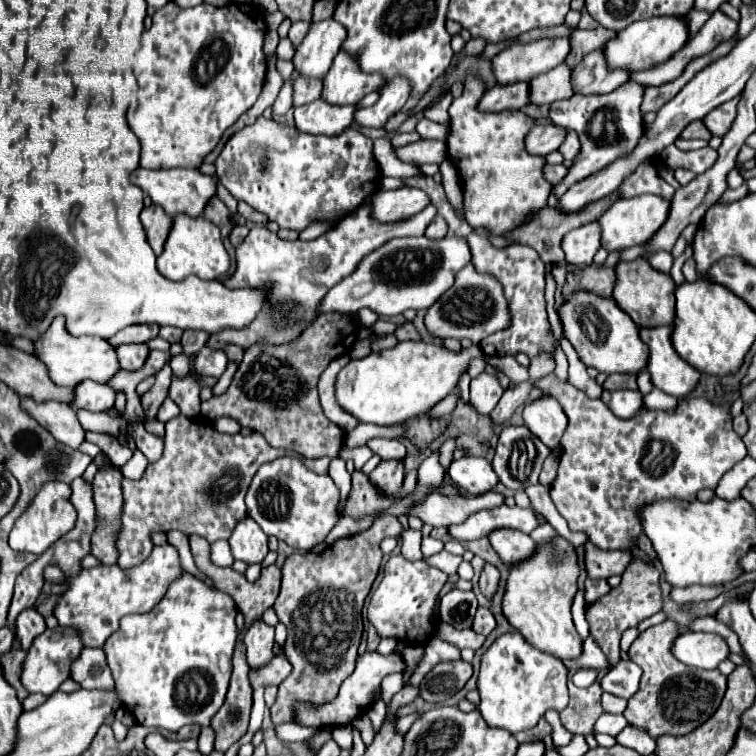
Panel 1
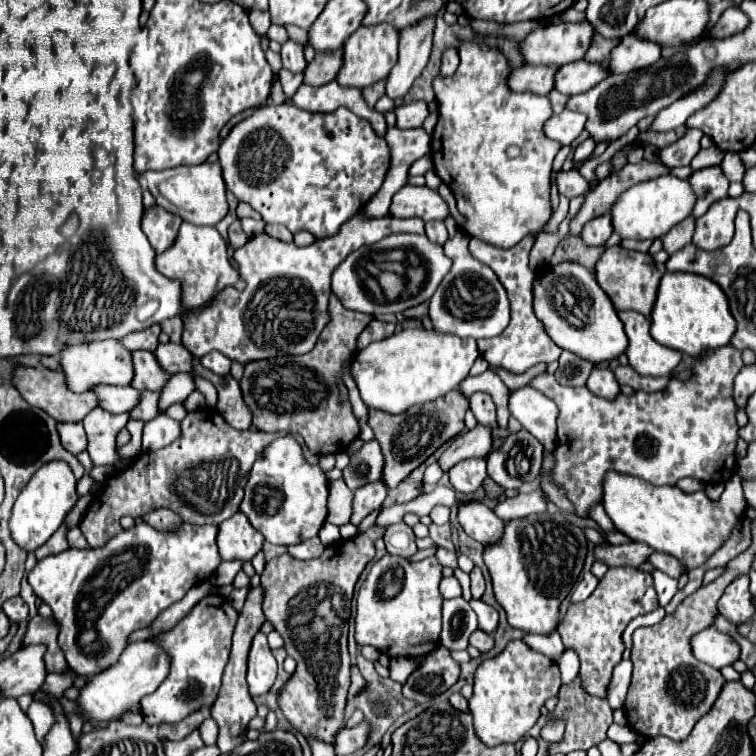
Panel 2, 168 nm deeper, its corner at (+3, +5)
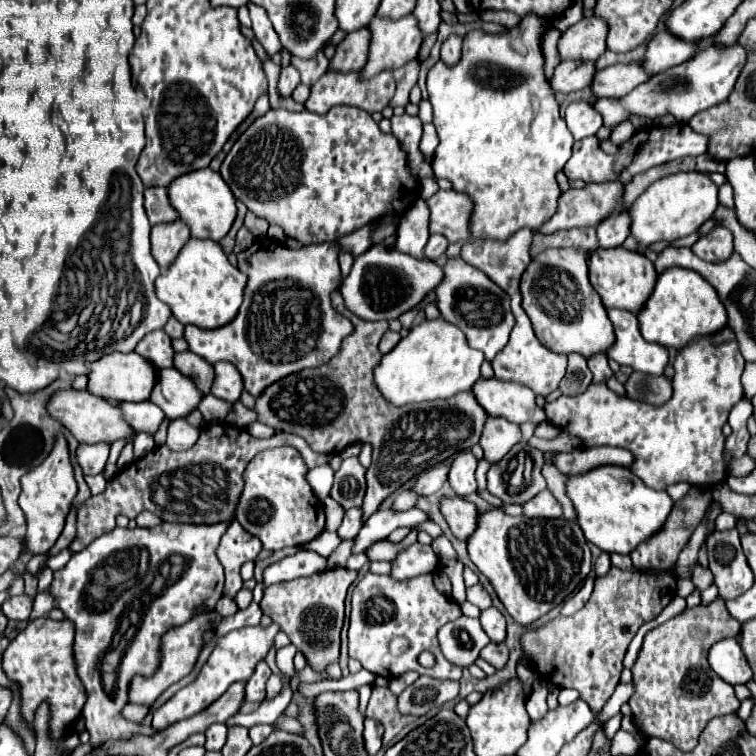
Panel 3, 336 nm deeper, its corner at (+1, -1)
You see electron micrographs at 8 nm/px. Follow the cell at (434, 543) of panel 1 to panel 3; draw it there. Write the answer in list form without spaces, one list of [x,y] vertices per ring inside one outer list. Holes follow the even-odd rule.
[[[413,544],[405,548],[395,560],[393,560],[393,570],[391,576],[397,580],[407,580],[415,578],[425,572],[435,572],[439,566],[439,558],[435,556],[431,546],[423,544]]]

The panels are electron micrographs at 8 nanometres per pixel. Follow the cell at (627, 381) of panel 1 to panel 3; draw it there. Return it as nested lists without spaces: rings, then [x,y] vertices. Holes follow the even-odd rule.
[[[633,372],[625,382],[627,396],[633,400],[649,402],[649,404],[663,404],[669,400],[673,388],[671,380],[665,376],[647,376],[641,372]]]

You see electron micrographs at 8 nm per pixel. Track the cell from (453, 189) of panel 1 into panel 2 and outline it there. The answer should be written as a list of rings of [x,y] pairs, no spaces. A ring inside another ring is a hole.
[[[457,230],[453,240],[447,240],[443,244],[445,254],[453,262],[453,268],[449,270],[447,278],[439,284],[437,292],[433,294],[429,316],[437,332],[449,332],[459,338],[475,338],[475,340],[495,338],[509,324],[507,292],[501,286],[497,274],[469,254],[467,244],[469,244],[469,238],[463,236],[461,230]]]

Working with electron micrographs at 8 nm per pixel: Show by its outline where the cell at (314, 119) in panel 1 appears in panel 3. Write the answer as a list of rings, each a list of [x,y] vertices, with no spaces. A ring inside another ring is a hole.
[[[325,72],[311,86],[311,94],[305,102],[305,110],[315,112],[315,114],[327,114],[333,106],[347,104],[347,106],[355,106],[355,108],[361,108],[361,110],[373,114],[373,112],[381,112],[389,104],[389,100],[393,98],[393,92],[395,92],[395,80],[393,80],[391,72],[381,72],[371,80],[359,80],[357,72],[351,72],[351,74]]]

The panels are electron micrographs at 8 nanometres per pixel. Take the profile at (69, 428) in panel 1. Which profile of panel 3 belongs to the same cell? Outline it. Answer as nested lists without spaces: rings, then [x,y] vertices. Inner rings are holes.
[[[79,444],[77,462],[83,468],[83,474],[99,474],[109,458],[109,444]]]

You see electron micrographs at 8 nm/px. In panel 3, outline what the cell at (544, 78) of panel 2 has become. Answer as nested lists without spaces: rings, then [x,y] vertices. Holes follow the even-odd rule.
[[[561,62],[555,68],[549,84],[555,94],[559,94],[559,92],[569,94],[569,92],[587,88],[593,74],[595,74],[593,62]]]

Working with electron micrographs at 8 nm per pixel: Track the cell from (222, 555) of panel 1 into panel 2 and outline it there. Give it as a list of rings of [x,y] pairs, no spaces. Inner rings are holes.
[[[137,522],[99,548],[69,548],[39,560],[29,572],[29,584],[51,606],[61,626],[59,646],[71,670],[89,682],[119,660],[131,632],[149,626],[189,588],[209,580],[221,564],[215,538],[217,526],[183,522],[177,530],[163,532],[147,522]],[[99,642],[101,650],[95,648]]]

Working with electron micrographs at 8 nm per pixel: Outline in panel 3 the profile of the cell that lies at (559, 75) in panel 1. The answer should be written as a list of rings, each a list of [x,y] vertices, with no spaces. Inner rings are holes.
[[[641,62],[613,64],[609,68],[597,70],[591,80],[591,94],[595,98],[619,98],[631,92],[635,86],[649,80],[649,74],[641,68]]]

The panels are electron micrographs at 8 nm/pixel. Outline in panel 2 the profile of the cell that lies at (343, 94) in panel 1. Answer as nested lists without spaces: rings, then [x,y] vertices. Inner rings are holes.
[[[375,24],[375,26],[361,26],[355,34],[345,42],[345,62],[337,82],[341,86],[355,86],[367,88],[385,76],[389,76],[391,68],[397,64],[397,46],[399,46],[399,30],[391,24]]]

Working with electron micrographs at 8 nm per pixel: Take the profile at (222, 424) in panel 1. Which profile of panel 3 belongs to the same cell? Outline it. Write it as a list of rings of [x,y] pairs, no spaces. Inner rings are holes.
[[[251,422],[251,424],[247,424],[247,432],[249,432],[251,436],[255,436],[255,438],[269,438],[275,430],[269,428],[269,426],[265,426],[265,424]]]

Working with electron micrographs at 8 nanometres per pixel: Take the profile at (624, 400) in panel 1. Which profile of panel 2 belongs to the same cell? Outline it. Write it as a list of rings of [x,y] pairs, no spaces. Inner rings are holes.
[[[593,368],[587,380],[587,388],[607,400],[613,400],[619,394],[619,384],[609,368]]]

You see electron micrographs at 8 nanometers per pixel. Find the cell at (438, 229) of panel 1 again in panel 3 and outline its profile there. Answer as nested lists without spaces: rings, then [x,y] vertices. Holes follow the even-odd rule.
[[[431,234],[429,242],[427,242],[427,246],[425,246],[425,256],[427,256],[429,260],[437,260],[437,258],[447,250],[447,246],[449,246],[449,242],[447,242],[445,236]]]

